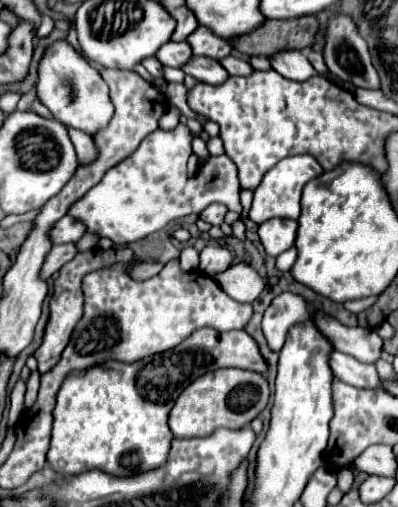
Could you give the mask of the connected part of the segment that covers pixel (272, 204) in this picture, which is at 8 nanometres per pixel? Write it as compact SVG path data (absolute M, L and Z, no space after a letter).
M297 154L297 156L287 156L283 158L279 164L275 164L261 180L259 188L255 188L255 196L253 196L253 204L249 210L249 218L255 224L261 224L269 218L299 218L299 198L301 198L301 190L303 186L317 178L319 174L323 174L323 168L317 164L317 160L309 154Z

